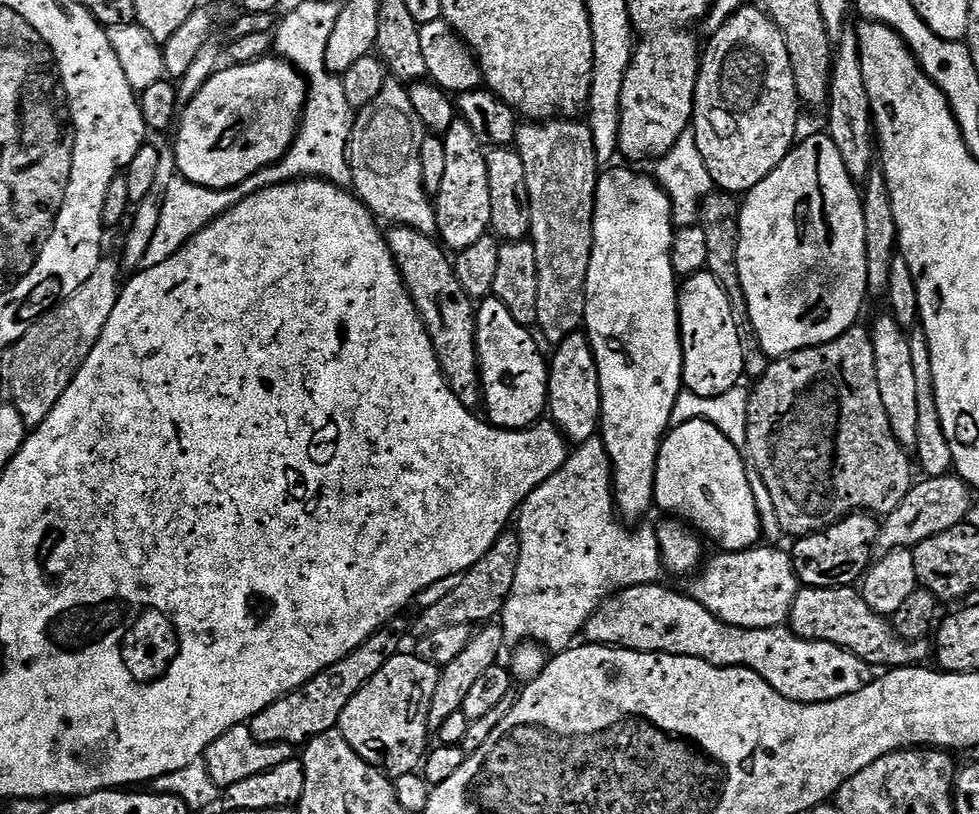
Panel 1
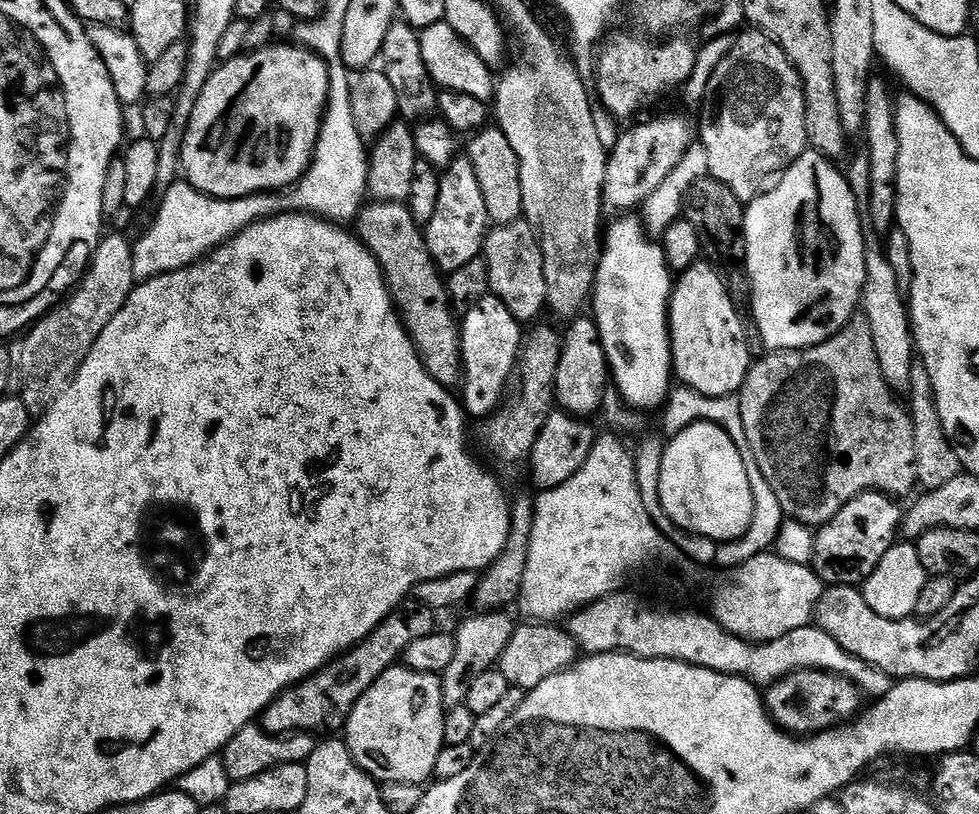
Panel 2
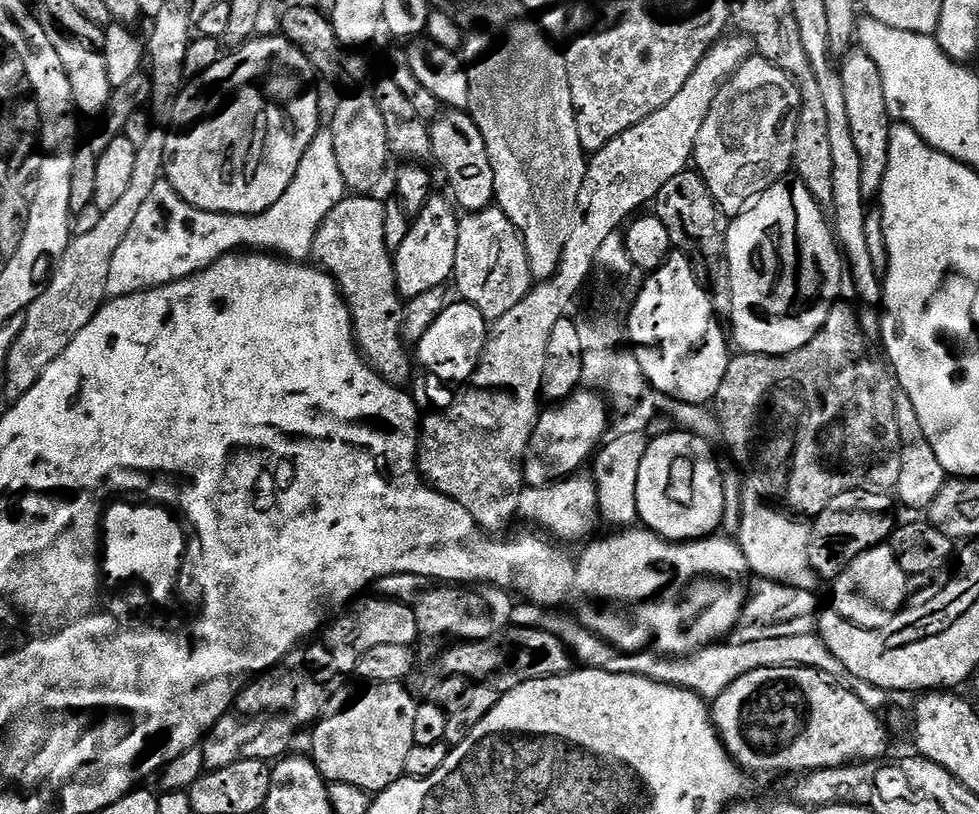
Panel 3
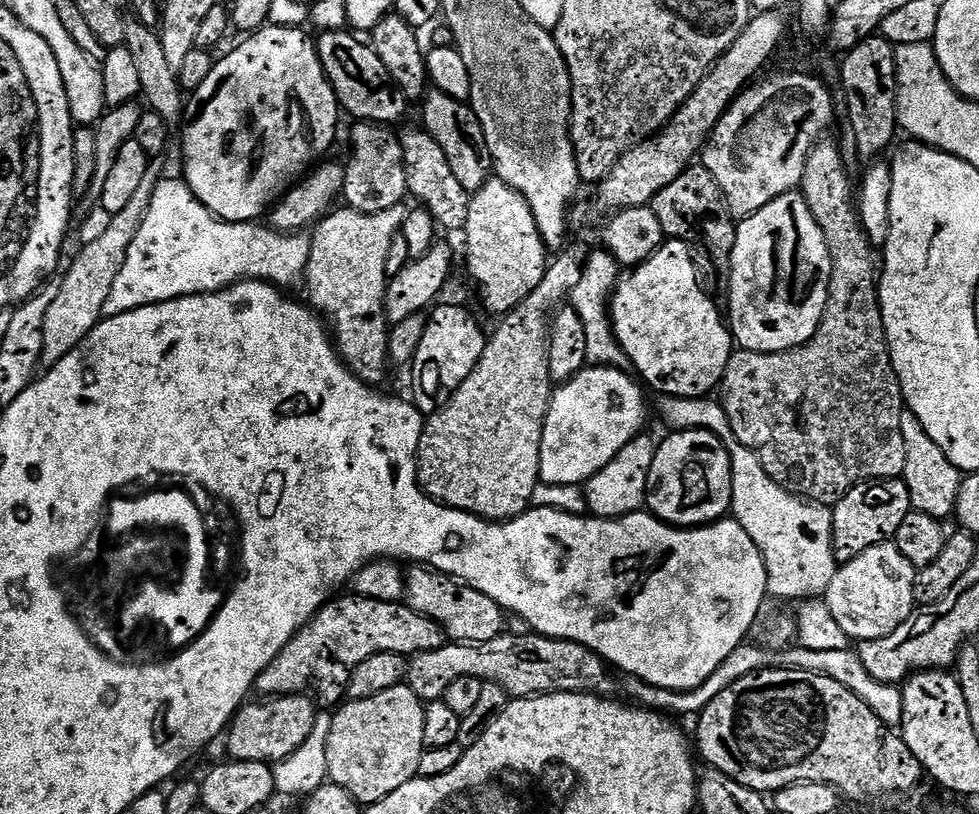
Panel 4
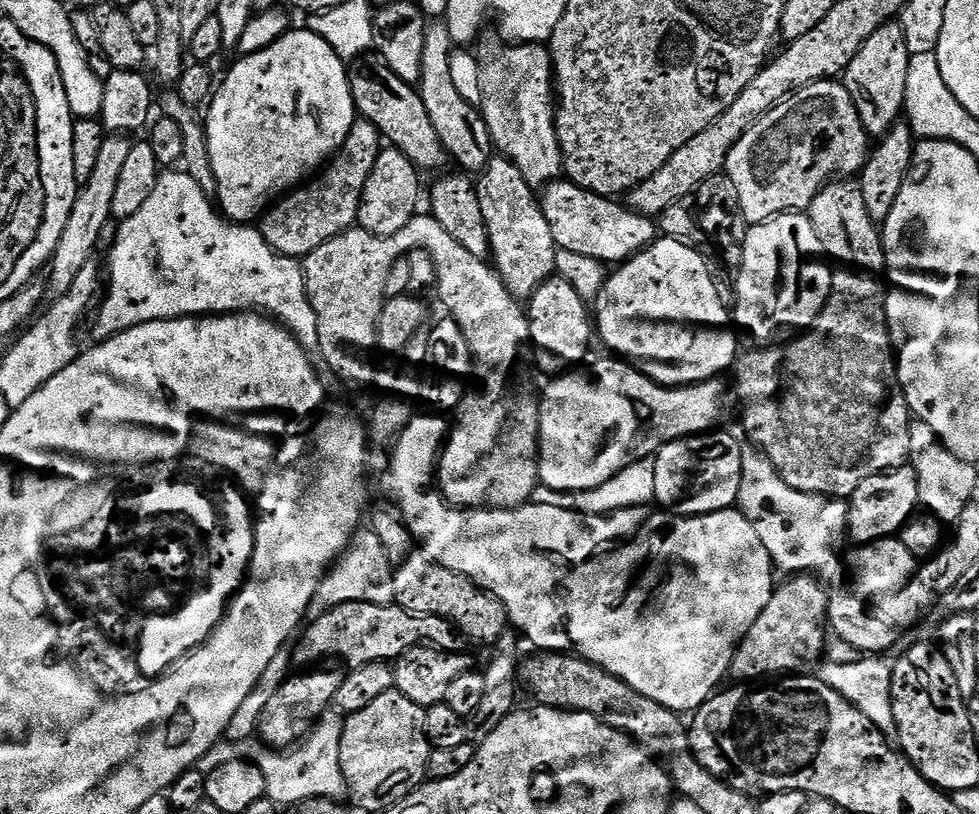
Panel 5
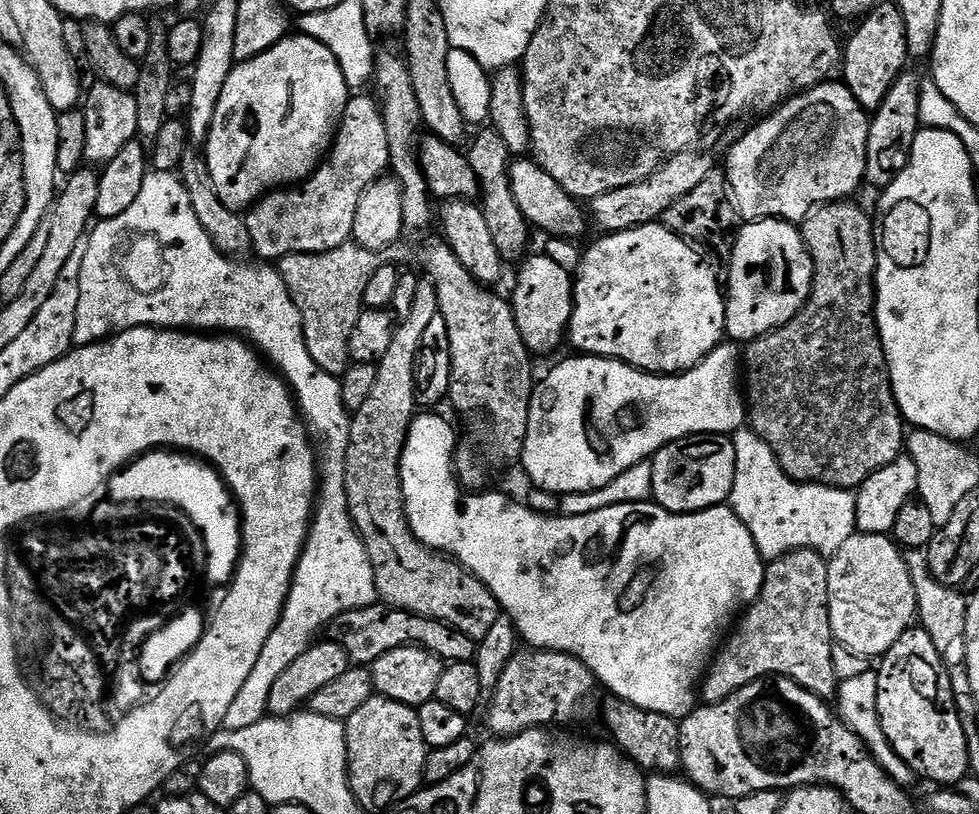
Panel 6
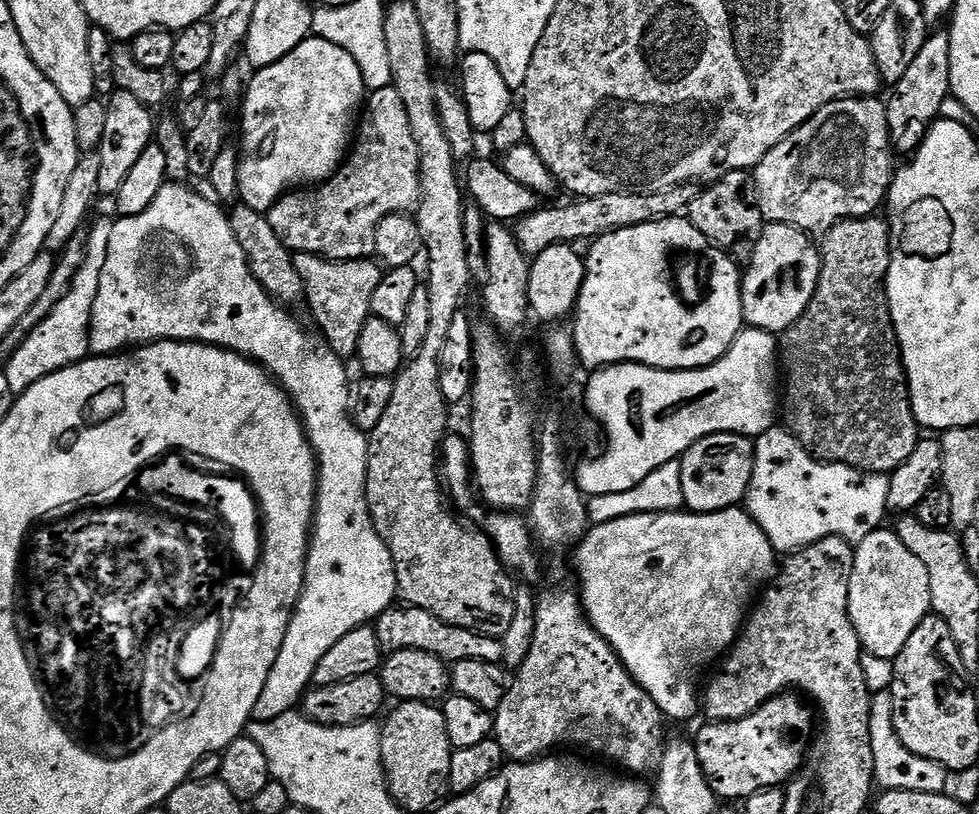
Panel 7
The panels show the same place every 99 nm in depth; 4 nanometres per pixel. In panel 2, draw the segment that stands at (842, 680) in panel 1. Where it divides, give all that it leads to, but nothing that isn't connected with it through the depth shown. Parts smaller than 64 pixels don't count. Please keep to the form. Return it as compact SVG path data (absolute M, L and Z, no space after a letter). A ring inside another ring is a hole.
M818 626L799 628L782 638L772 640L768 644L752 642L752 652L760 652L760 686L771 686L783 676L792 672L830 672L833 676L843 676L851 684L855 684L865 697L879 698L892 688L893 677L887 676L873 664L862 662L862 658L850 655L830 634L826 634Z

